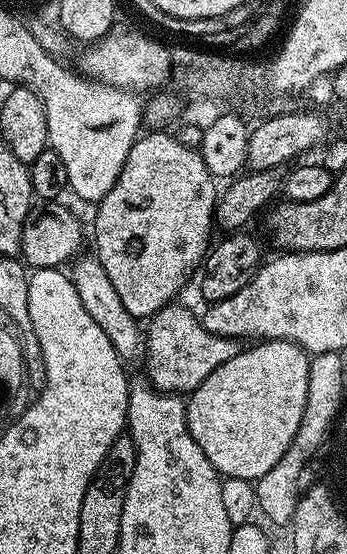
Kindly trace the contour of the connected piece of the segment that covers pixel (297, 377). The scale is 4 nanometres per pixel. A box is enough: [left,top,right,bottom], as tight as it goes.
[187,339,309,478]

